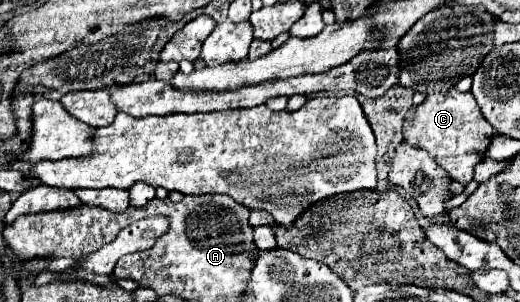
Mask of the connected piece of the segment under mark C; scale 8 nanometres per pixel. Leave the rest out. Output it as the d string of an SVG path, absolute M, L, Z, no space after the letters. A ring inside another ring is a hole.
M450 89L450 93L434 93L424 99L424 103L416 109L416 117L410 123L404 123L402 131L404 139L410 145L420 145L426 149L450 177L462 185L472 181L474 165L482 161L484 151L488 149L494 129L484 119L476 99L472 93L460 93L458 89Z

